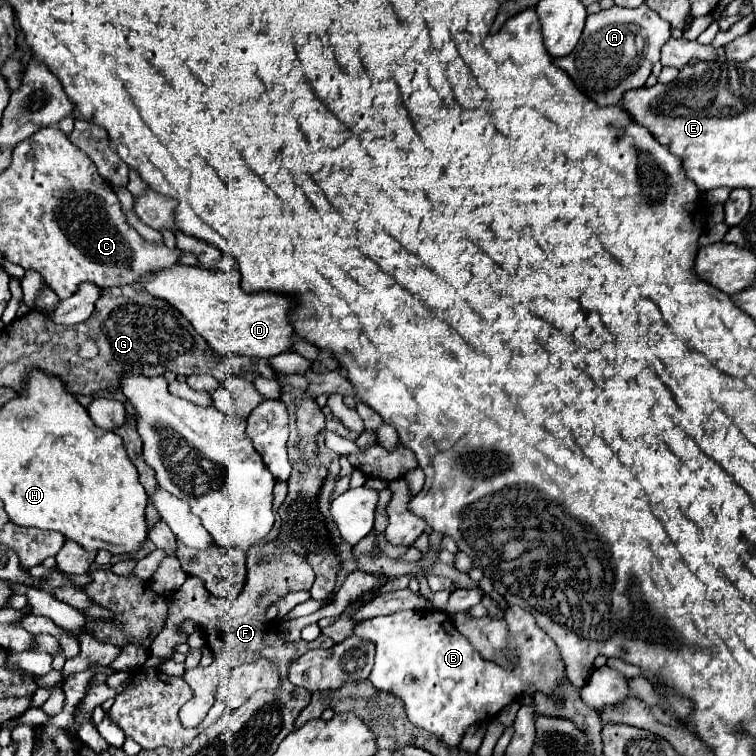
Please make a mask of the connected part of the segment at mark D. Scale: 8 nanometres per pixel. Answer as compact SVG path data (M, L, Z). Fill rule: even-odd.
M175 264L149 274L141 282L145 284L145 290L151 292L151 296L175 306L219 354L271 358L289 350L293 344L293 326L287 318L291 300L281 294L243 292L239 270L221 272Z

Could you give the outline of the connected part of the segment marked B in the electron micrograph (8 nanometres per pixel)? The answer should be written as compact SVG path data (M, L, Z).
M509 606L505 620L511 634L509 646L519 652L519 666L515 670L483 660L471 642L455 630L451 616L437 610L403 610L363 620L355 626L353 636L369 640L377 648L375 666L369 674L371 684L377 690L395 694L403 702L411 724L435 734L447 746L459 746L471 724L493 720L527 686L533 686L535 692L553 692L557 680L565 674L555 642L535 624L527 610Z

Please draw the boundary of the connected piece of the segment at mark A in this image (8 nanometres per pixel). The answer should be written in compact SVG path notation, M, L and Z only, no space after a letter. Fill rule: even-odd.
M645 4L639 8L613 6L587 16L587 26L575 50L563 58L555 58L555 66L563 68L575 86L593 98L599 106L619 104L623 94L645 86L651 68L659 62L661 46L671 38L669 22L661 20Z

